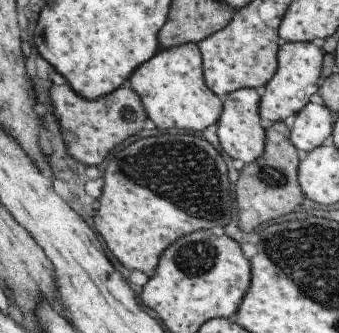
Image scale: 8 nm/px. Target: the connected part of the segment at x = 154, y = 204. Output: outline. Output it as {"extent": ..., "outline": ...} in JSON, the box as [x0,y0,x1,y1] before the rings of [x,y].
{"extent":[94,174,205,277],"outline":[[[104,174],[103,182],[98,199],[100,207],[94,217],[95,228],[115,258],[131,271],[141,270],[150,277],[157,270],[161,254],[173,242],[195,230],[205,230],[205,222],[201,222],[201,218],[185,214],[185,210],[179,210],[169,198],[153,194],[153,190],[145,190],[141,182],[133,182],[127,174]]]}

